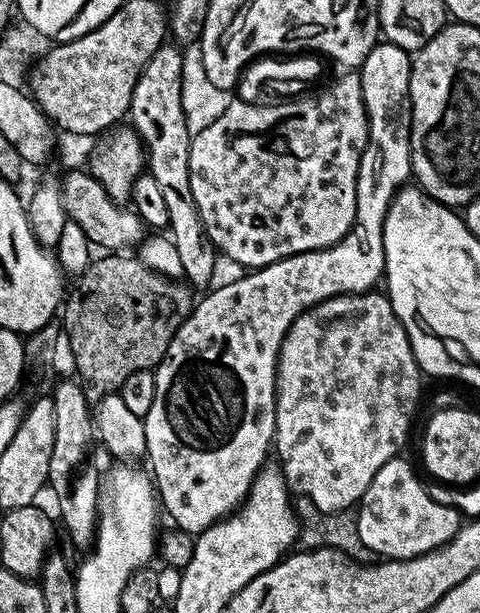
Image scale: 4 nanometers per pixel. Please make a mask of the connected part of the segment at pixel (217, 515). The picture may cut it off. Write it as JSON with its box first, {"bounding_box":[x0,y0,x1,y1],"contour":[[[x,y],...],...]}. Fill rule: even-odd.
{"bounding_box":[145,41,413,537],"contour":[[[379,41],[367,53],[367,57],[362,61],[359,74],[361,76],[361,88],[363,89],[363,105],[367,113],[369,122],[369,140],[363,149],[363,157],[359,161],[359,177],[357,178],[357,200],[355,201],[355,221],[353,228],[335,245],[324,247],[318,251],[308,251],[299,253],[295,257],[287,257],[283,261],[275,261],[266,267],[258,267],[250,270],[242,279],[233,279],[230,283],[225,283],[222,287],[214,286],[201,300],[196,300],[195,306],[190,310],[187,318],[181,322],[175,337],[171,337],[171,345],[167,345],[167,353],[161,358],[153,371],[155,377],[155,401],[151,405],[151,413],[145,415],[145,432],[147,433],[147,445],[145,455],[149,464],[148,470],[155,484],[156,494],[159,496],[160,506],[167,514],[173,518],[172,526],[179,531],[185,531],[194,537],[215,525],[226,515],[233,514],[241,506],[245,495],[251,489],[253,478],[265,466],[271,455],[273,447],[273,434],[275,433],[275,405],[277,404],[277,358],[279,349],[283,345],[283,337],[287,329],[307,309],[311,309],[317,303],[327,301],[336,295],[361,295],[365,291],[374,290],[382,282],[385,274],[385,254],[383,253],[383,225],[387,217],[387,209],[391,201],[398,193],[398,190],[410,182],[413,174],[411,165],[411,153],[409,152],[409,142],[411,141],[411,93],[409,92],[409,82],[411,81],[411,55],[410,52],[400,48],[399,45],[386,41]]]}

